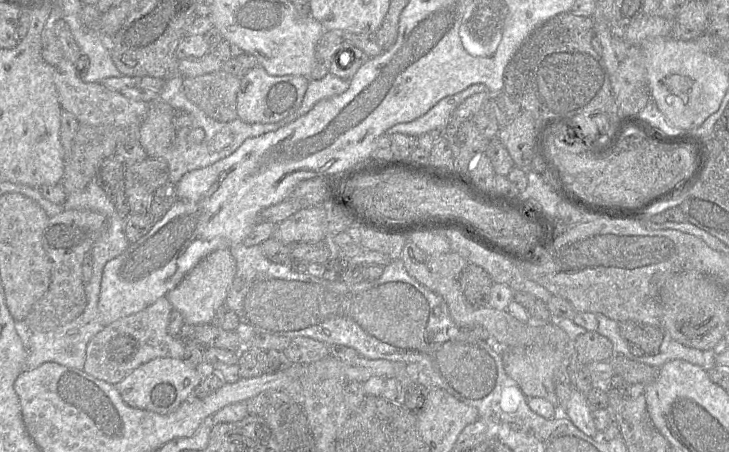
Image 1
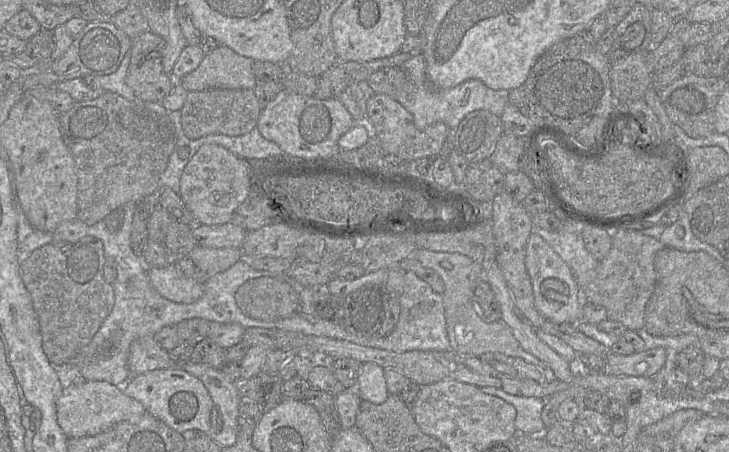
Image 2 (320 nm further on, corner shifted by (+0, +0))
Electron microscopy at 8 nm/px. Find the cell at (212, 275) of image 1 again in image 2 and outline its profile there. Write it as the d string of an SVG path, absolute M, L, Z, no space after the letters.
M175 259L165 267L147 267L147 275L152 287L164 298L176 303L192 303L203 295L203 283L184 274L176 267Z

